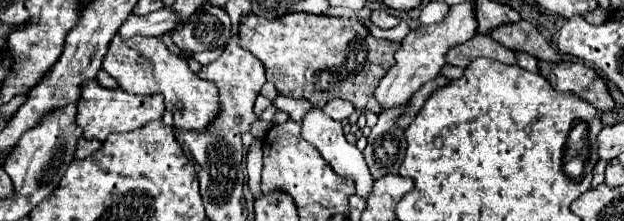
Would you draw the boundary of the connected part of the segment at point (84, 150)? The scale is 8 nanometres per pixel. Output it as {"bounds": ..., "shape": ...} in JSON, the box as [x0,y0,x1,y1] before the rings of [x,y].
{"bounds":[74,138,100,158],"shape":[[[80,138],[74,156],[76,156],[76,158],[86,158],[86,156],[90,156],[92,152],[96,152],[98,148],[100,148],[100,142],[98,142],[98,140],[84,140],[84,138]]]}

